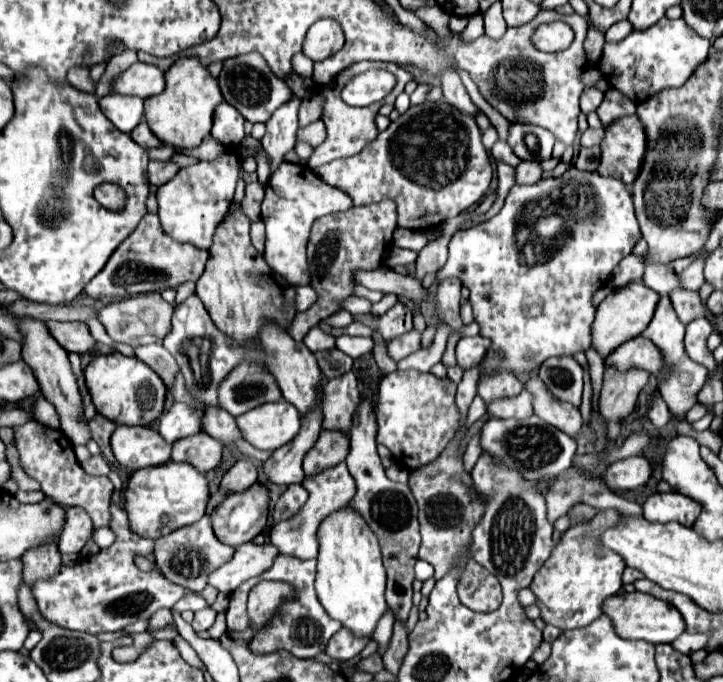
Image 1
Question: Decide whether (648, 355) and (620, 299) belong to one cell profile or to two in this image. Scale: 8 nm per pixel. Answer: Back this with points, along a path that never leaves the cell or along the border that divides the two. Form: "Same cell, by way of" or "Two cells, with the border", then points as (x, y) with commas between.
Two cells, with the border (604, 359), (621, 344), (642, 335)

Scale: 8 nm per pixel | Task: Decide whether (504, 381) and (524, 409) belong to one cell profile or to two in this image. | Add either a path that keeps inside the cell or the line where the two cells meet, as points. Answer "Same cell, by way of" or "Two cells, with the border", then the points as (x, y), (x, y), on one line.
Two cells, with the border (486, 403), (490, 401), (502, 400), (503, 398), (512, 398), (518, 396), (524, 389)

